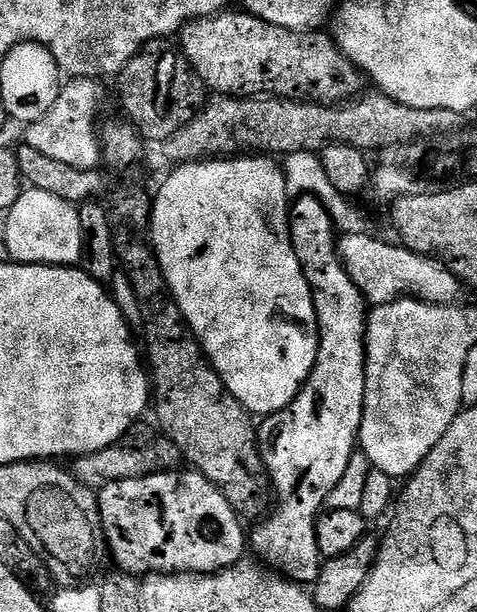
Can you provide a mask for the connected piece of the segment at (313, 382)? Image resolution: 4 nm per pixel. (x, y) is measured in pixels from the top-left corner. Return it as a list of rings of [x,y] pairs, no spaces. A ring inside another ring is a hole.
[[[297,197],[290,202],[289,205],[289,235],[293,243],[293,251],[297,255],[297,259],[301,263],[301,271],[305,275],[305,279],[311,288],[313,295],[313,303],[315,304],[315,318],[319,324],[319,350],[317,351],[317,359],[313,371],[309,375],[309,379],[303,384],[303,389],[296,395],[295,402],[282,409],[280,413],[270,414],[266,418],[267,421],[258,426],[259,431],[259,450],[263,453],[263,462],[271,476],[271,484],[273,486],[274,496],[277,498],[277,504],[270,510],[269,516],[266,519],[260,520],[254,526],[255,529],[250,530],[249,545],[255,548],[255,553],[260,562],[266,568],[284,576],[289,581],[295,582],[296,585],[304,587],[314,586],[317,575],[319,574],[319,567],[321,564],[321,554],[319,551],[319,544],[317,543],[316,524],[324,512],[327,497],[333,491],[333,487],[337,487],[337,483],[341,483],[341,477],[345,475],[345,469],[349,467],[349,459],[357,451],[357,442],[359,439],[359,428],[362,425],[363,404],[365,403],[365,371],[366,371],[366,345],[367,345],[367,321],[369,314],[369,302],[367,302],[361,295],[361,291],[357,287],[357,283],[353,283],[353,279],[347,274],[347,268],[343,266],[343,260],[339,257],[339,246],[337,244],[337,230],[334,222],[331,221],[331,216],[327,208],[319,201],[317,197]]]

